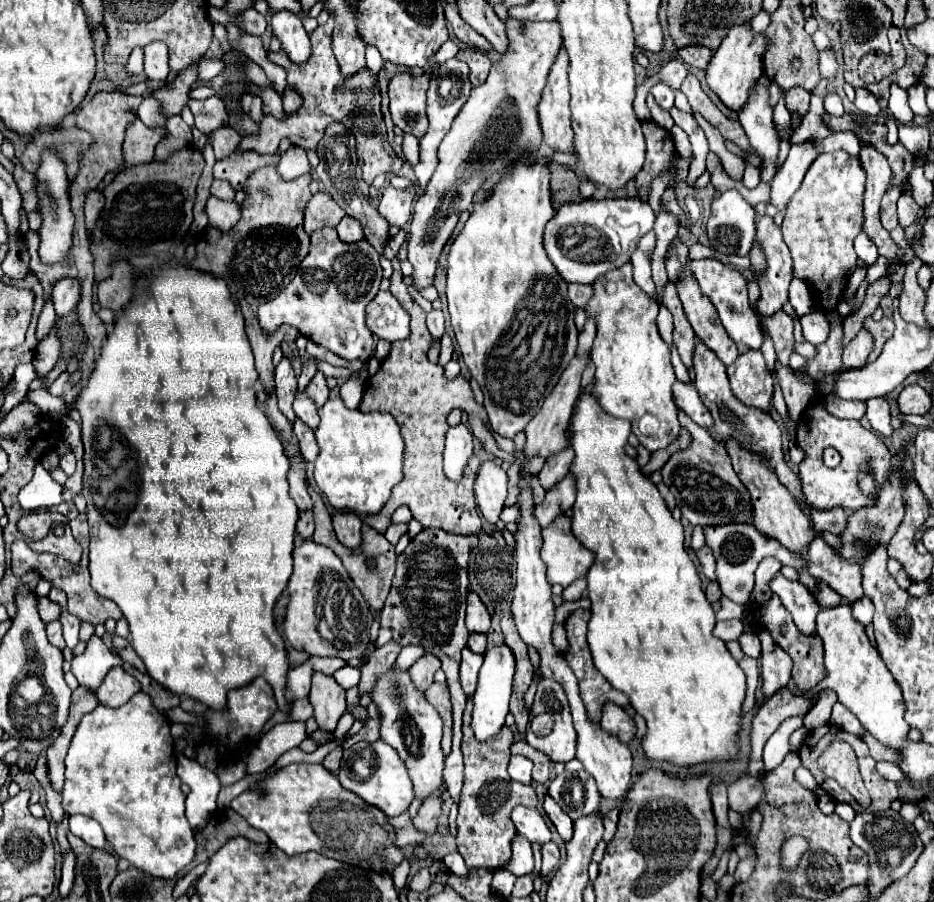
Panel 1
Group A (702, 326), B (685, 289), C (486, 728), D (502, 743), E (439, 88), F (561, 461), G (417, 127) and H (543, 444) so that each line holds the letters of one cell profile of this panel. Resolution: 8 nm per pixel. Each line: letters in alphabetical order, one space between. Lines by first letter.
A B
C
D
E
F
G
H

